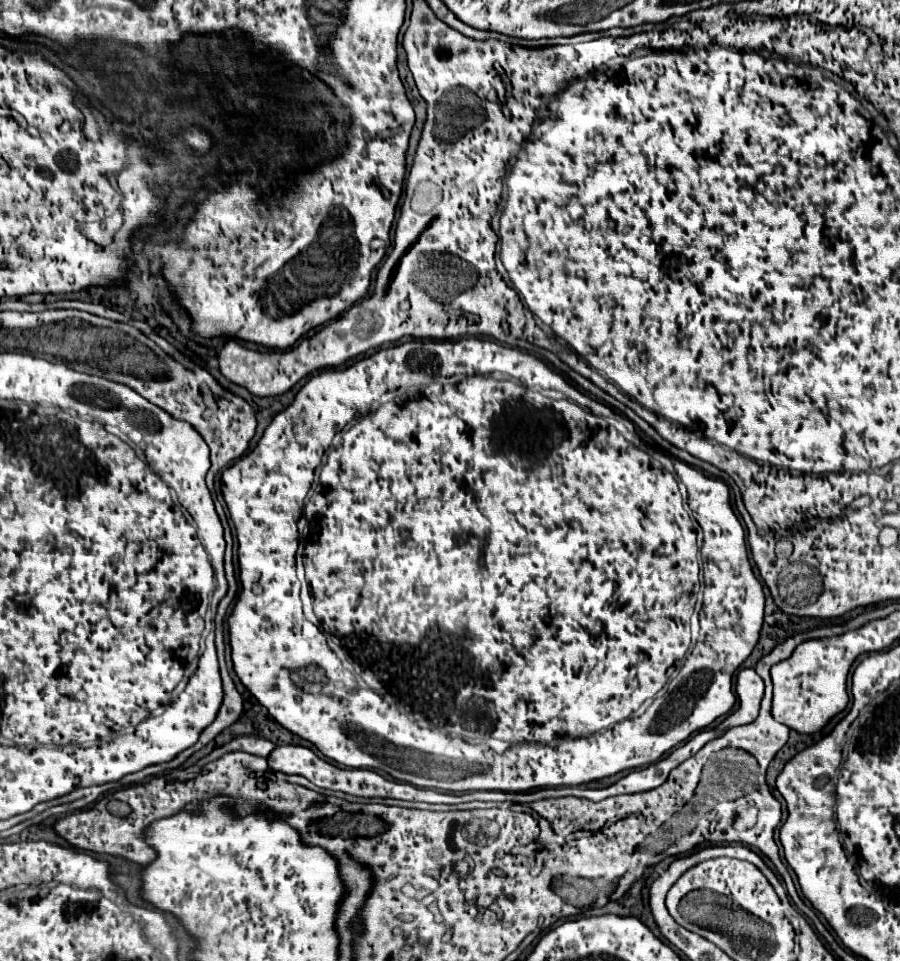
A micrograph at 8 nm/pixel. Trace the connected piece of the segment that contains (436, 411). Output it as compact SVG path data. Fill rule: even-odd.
M461 338L461 340L445 340L445 342L441 342L441 340L413 340L413 342L399 344L399 346L381 348L381 350L377 350L375 354L371 354L371 356L367 356L367 358L363 358L363 360L353 362L353 364L351 364L349 368L345 368L345 370L325 370L325 372L315 374L313 378L309 378L307 384L297 392L295 400L293 400L283 412L279 412L279 414L271 420L271 424L269 424L267 430L263 432L263 436L261 436L261 440L257 442L257 446L255 446L249 454L245 454L243 458L239 458L233 466L229 466L229 468L223 472L223 476L221 476L221 494L223 494L223 500L227 502L229 516L231 516L233 524L235 524L235 528L237 528L237 540L239 540L237 558L239 558L239 582L241 582L241 588L239 588L239 594L237 594L235 608L233 608L233 612L231 612L231 616L229 616L229 644L231 644L233 670L235 670L235 674L239 676L241 684L259 700L261 706L267 708L267 712L269 712L283 728L287 728L291 734L295 734L295 736L299 736L299 738L311 742L311 744L313 744L323 756L327 756L329 760L335 760L337 764L343 764L343 766L347 766L347 768L367 768L367 770L385 772L385 774L393 776L395 780L413 784L413 786L417 786L417 788L435 788L435 790L443 790L443 792L471 792L471 790L529 792L529 790L537 790L537 788L579 786L579 784L587 784L587 782L591 782L591 780L601 780L601 778L613 776L613 774L617 774L617 772L621 772L621 770L633 770L633 768L641 768L641 766L649 766L649 764L657 762L667 750L671 750L671 748L675 748L677 744L685 742L691 734L695 734L695 732L707 728L713 720L717 720L719 716L725 716L725 714L733 708L733 704L735 704L735 694L733 694L733 690L731 690L731 680L733 680L735 670L745 662L745 658L751 654L751 650L755 648L755 644L757 644L757 640L759 640L759 632L761 632L761 626L764 624L765 617L765 595L762 583L758 578L755 578L753 568L751 568L751 562L749 562L749 558L747 558L745 530L743 530L743 526L739 524L737 516L733 514L733 508L731 508L731 502L729 502L729 488L727 488L721 480L711 478L711 476L703 474L701 470L697 470L697 468L693 468L693 466L689 466L689 464L685 464L685 462L681 462L681 460L677 460L675 472L677 472L679 480L687 486L687 500L684 502L685 507L689 511L687 512L687 510L683 508L683 502L681 502L681 494L679 494L675 476L673 476L669 470L665 470L655 458L651 458L645 450L641 450L641 448L637 448L635 444L627 442L627 440L607 422L607 418L621 420L621 416L617 416L617 414L615 414L613 410L609 410L605 404L601 404L601 402L589 398L589 396L581 394L581 392L579 392L576 387L572 386L565 377L557 373L559 372L553 370L544 360L533 356L530 352L517 350L517 348L509 348L509 346L491 342L491 340L479 340L479 338ZM535 384L539 384L541 388L557 388L559 391L546 389L541 392L535 392L535 390L531 390ZM337 436L339 436L339 444L333 446L333 448L329 448L331 440L335 440ZM327 448L329 448L329 452L327 452L327 460L325 460L325 464L323 464L323 468L321 468L321 474L319 474L319 484L311 488L313 472L315 472L315 468L321 464L321 458L323 458L323 454L325 454ZM499 450L545 450L545 452L499 452ZM689 513L697 520L698 526L701 526L701 537L695 534L695 526L693 526L693 520L691 520ZM299 516L303 518L303 530L301 530L300 537L297 538L297 520L299 520ZM405 662L415 662L415 668L407 668L407 674L403 674L403 672L405 672ZM311 664L317 666L317 668L321 668L321 670L325 672L325 678L327 678L327 682L321 686L319 692L305 692L305 690L301 690L299 686L295 686L295 682L291 680L291 674L293 674L293 672L303 670L303 668L307 668L307 666L311 666ZM347 724L353 724L357 730L351 732L351 734L347 734L347 732L345 732L345 726L347 726ZM489 738L491 738L491 740L503 740L503 742L507 742L507 744L511 744L511 746L509 746L507 750L503 750L503 752L495 752L495 750L487 744Z

